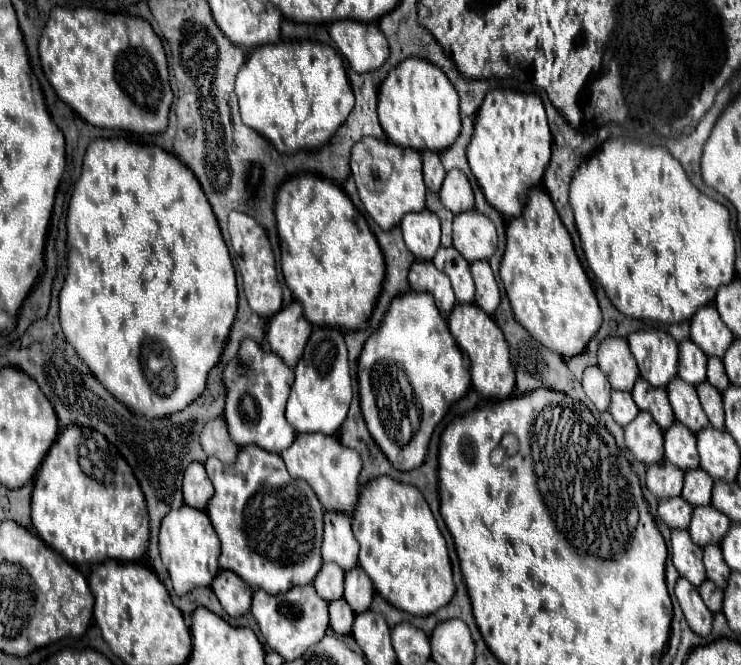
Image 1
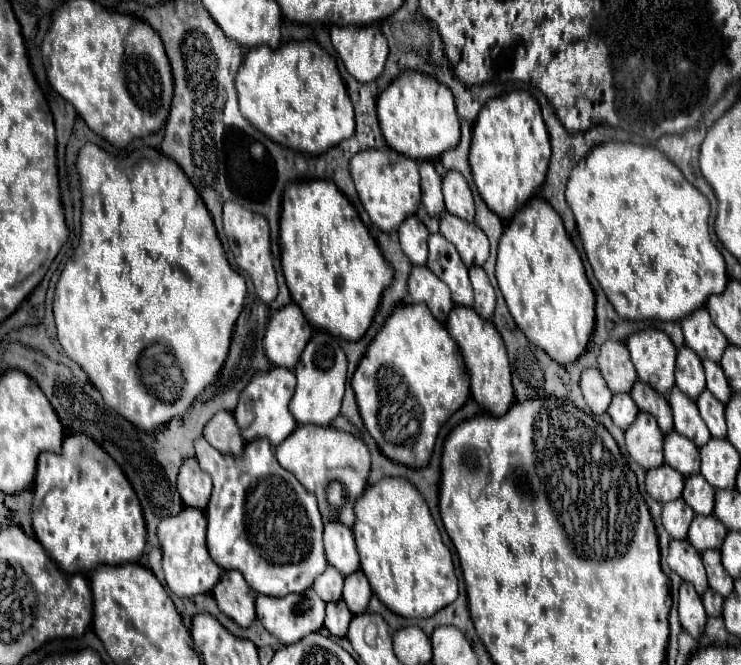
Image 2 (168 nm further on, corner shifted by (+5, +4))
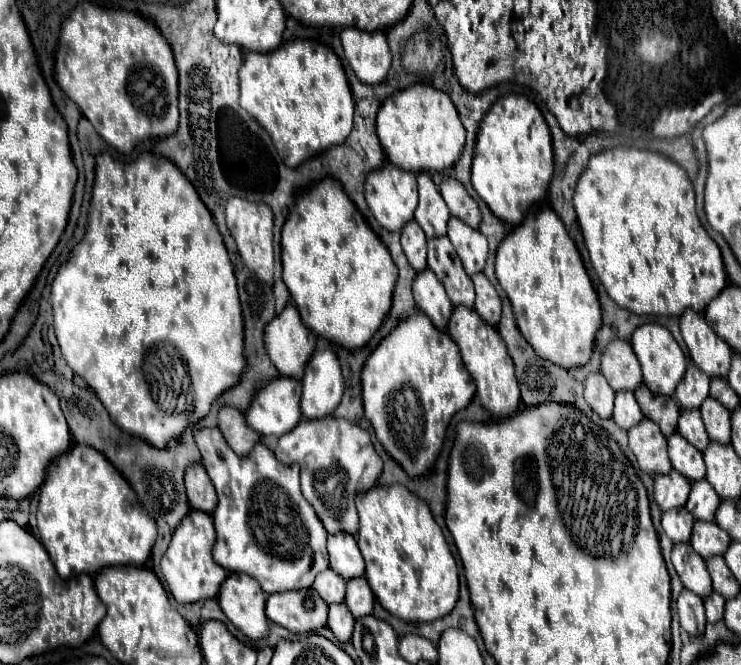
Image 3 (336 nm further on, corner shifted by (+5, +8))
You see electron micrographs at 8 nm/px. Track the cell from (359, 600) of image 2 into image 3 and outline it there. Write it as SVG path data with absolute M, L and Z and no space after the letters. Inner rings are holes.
M356 577L348 581L348 589L346 589L346 607L350 609L350 613L360 619L364 615L372 613L374 607L374 593L368 585L368 581L364 577Z

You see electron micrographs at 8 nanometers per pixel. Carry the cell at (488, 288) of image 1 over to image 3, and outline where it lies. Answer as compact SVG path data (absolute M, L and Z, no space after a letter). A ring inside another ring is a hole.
M478 273L472 277L474 287L476 287L476 311L478 315L490 323L492 327L498 325L498 319L502 315L502 303L498 297L498 291L494 289L494 285L486 279L484 273Z

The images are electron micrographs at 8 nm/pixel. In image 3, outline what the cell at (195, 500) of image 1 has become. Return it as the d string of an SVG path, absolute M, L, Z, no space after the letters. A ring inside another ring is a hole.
M194 463L186 469L186 493L188 493L188 501L192 509L204 511L204 513L212 513L214 505L218 503L214 485L206 473L206 469L200 463Z

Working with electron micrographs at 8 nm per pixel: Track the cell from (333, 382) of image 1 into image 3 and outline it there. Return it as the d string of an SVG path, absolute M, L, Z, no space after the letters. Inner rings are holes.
M322 345L306 365L302 379L302 415L320 419L330 415L344 393L340 361L330 345Z

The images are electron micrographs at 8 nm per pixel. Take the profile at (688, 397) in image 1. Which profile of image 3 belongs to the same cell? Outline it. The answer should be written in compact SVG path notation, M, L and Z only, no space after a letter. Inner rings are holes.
M684 409L680 413L680 419L678 419L678 433L690 443L694 445L698 451L704 451L710 443L710 437L706 435L706 429L704 429L704 423L702 423L702 417L698 415L698 409Z

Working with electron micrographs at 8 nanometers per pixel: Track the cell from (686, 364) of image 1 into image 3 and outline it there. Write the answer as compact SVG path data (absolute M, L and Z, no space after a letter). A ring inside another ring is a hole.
M688 363L688 371L676 387L676 399L682 409L698 409L708 397L710 377L706 377L694 363Z

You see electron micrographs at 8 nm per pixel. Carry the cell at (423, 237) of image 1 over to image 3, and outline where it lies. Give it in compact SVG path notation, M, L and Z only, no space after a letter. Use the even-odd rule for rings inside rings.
M416 221L402 229L402 249L414 271L426 269L426 235Z

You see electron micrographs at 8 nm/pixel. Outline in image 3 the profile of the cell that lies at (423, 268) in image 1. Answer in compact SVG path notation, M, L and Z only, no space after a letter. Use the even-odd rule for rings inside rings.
M430 269L420 271L414 279L412 291L414 291L414 301L418 309L430 317L430 321L438 331L446 331L446 323L452 315L452 303L442 283L438 283L436 275Z

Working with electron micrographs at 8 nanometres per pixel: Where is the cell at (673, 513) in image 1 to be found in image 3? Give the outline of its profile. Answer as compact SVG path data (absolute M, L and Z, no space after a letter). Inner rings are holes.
M678 507L678 509L664 511L664 513L662 513L664 533L666 533L674 543L688 543L688 541L690 541L692 525L694 525L694 517L686 511L686 507Z

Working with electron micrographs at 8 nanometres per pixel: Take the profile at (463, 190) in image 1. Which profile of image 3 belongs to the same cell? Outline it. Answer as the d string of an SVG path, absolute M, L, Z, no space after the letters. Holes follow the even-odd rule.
M448 177L446 181L442 181L440 193L454 217L458 217L466 225L478 229L480 219L482 219L478 203L468 195L468 191L462 187L462 183L458 183L458 179Z

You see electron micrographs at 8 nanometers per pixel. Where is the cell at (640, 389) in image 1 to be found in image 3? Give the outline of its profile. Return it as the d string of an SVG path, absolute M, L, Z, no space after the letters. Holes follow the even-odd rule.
M640 385L634 395L638 399L638 405L642 407L642 413L648 419L654 419L654 423L658 423L660 431L666 437L676 433L676 423L678 423L678 417L680 417L680 407L678 407L678 403L672 397L654 395L644 385Z

